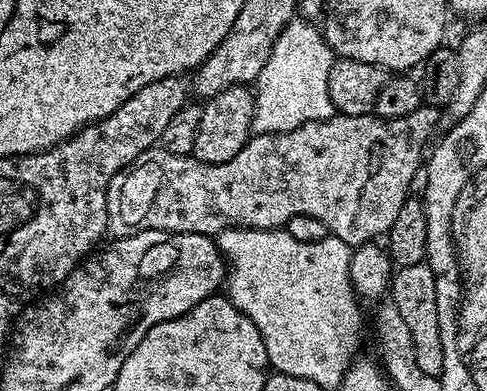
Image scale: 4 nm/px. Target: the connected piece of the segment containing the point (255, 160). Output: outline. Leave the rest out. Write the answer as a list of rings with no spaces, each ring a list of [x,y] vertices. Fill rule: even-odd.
[[[425,103],[412,111],[412,115],[391,121],[381,121],[373,115],[335,115],[326,121],[308,122],[287,133],[251,136],[246,146],[232,155],[228,163],[219,165],[204,165],[193,159],[174,157],[165,151],[154,151],[158,153],[143,156],[121,176],[118,194],[115,197],[113,194],[108,201],[106,224],[118,237],[153,232],[159,235],[217,235],[235,227],[280,229],[286,226],[288,219],[308,216],[320,219],[320,223],[324,223],[333,236],[348,246],[374,243],[390,230],[400,207],[404,207],[407,197],[411,196],[410,184],[423,168],[424,154],[431,144],[430,136],[434,129],[439,128],[439,116],[435,106]]]

